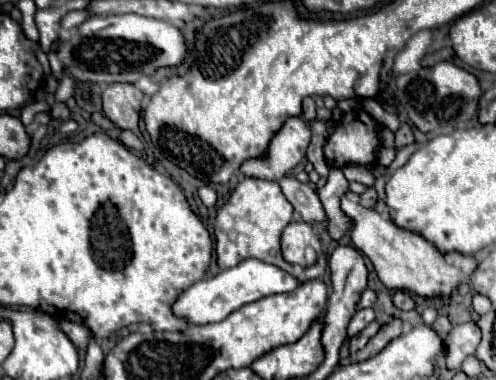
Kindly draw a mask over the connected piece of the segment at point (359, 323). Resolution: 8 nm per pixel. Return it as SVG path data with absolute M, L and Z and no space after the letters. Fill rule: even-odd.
M372 307L356 311L356 315L352 317L352 321L350 321L350 325L348 325L348 337L358 335L358 333L360 333L368 323L372 323L374 319L376 319L376 313L374 313Z

